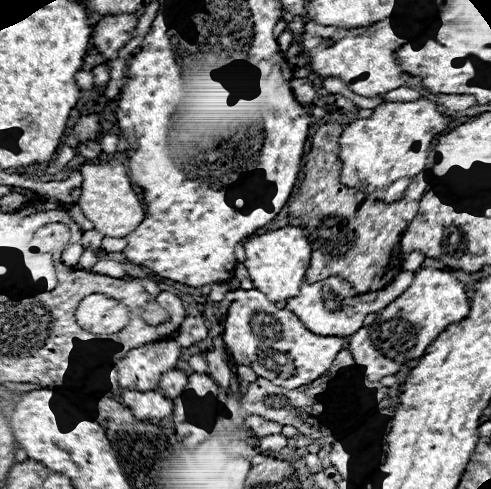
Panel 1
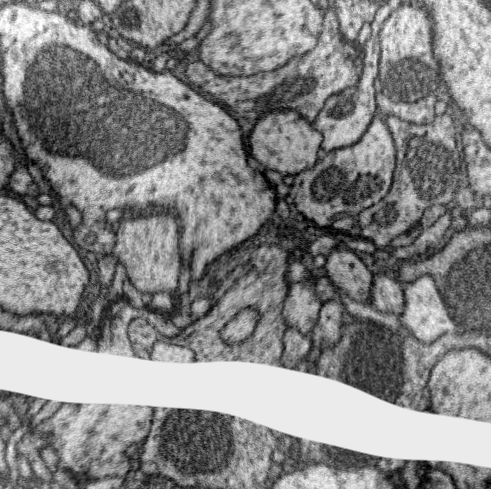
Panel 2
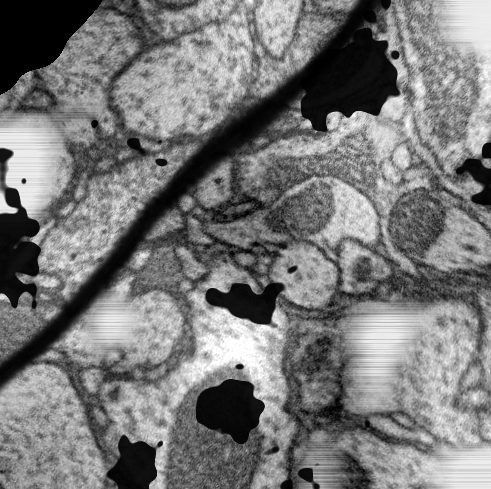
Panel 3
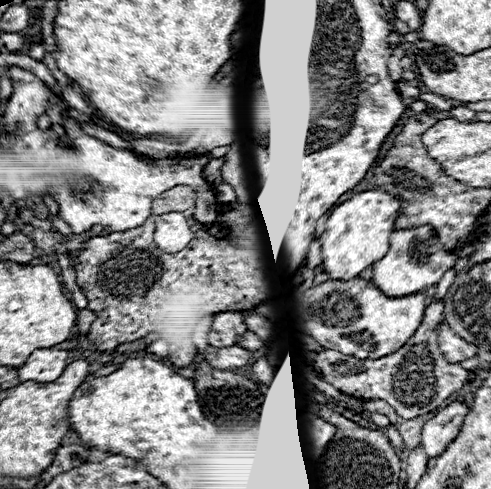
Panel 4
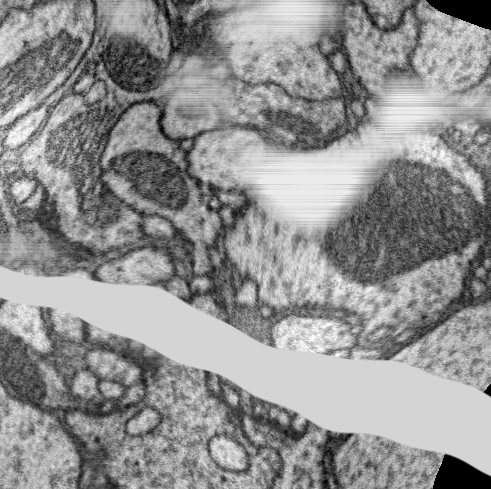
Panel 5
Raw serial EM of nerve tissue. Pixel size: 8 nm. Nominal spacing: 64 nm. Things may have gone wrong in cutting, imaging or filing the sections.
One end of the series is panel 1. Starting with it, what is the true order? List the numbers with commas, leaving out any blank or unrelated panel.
1, 2, 4, 5, 3

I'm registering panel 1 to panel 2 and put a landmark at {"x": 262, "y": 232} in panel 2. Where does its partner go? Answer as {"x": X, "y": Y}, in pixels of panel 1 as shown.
{"x": 184, "y": 285}

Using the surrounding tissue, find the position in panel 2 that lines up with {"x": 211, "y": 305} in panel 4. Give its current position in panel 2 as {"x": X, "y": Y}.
{"x": 271, "y": 323}

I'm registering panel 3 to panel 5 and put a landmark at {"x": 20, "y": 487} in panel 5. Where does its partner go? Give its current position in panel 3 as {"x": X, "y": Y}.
{"x": 164, "y": 74}

